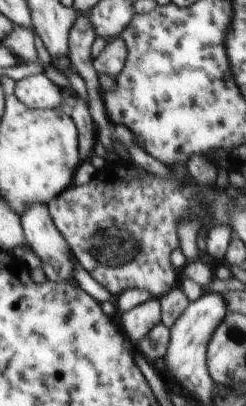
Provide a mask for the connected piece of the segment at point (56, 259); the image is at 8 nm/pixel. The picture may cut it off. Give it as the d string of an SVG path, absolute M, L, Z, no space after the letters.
M29 203L18 215L33 253L43 263L46 278L66 282L73 278L73 258L67 241L57 231L45 203Z

